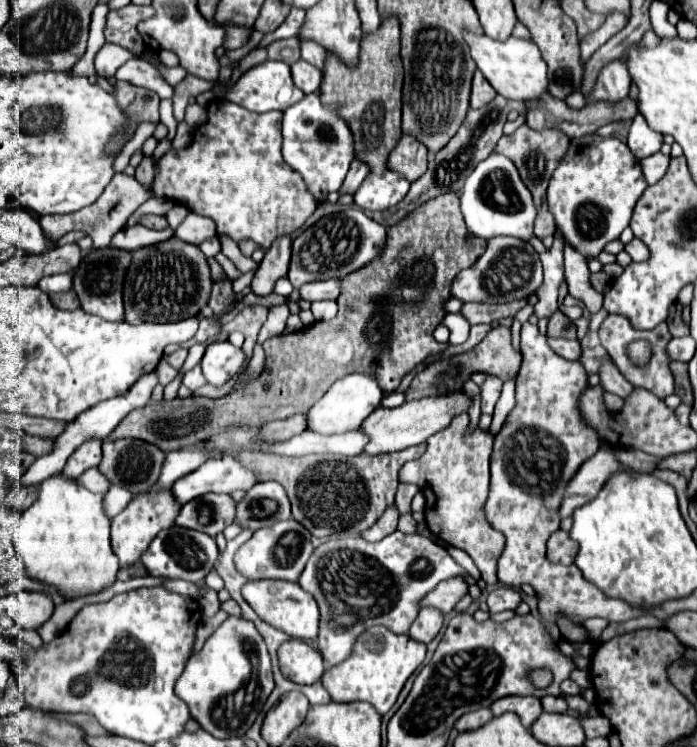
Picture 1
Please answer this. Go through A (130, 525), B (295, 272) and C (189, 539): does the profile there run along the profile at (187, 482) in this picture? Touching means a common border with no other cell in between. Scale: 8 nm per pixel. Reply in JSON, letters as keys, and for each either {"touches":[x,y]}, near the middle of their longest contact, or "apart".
{"A":{"touches":[176,498]},"B":"apart","C":"apart"}

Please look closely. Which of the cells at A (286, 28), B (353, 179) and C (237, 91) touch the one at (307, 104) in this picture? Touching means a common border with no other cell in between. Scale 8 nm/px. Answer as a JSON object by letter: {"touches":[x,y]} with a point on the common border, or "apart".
{"A":"apart","B":{"touches":[345,175]},"C":{"touches":[294,104]}}

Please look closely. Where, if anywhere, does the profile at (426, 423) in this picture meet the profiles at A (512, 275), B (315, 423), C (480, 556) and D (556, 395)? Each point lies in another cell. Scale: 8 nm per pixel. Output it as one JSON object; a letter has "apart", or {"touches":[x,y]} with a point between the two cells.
{"A":"apart","B":{"touches":[368,416]},"C":{"touches":[446,426]},"D":"apart"}

